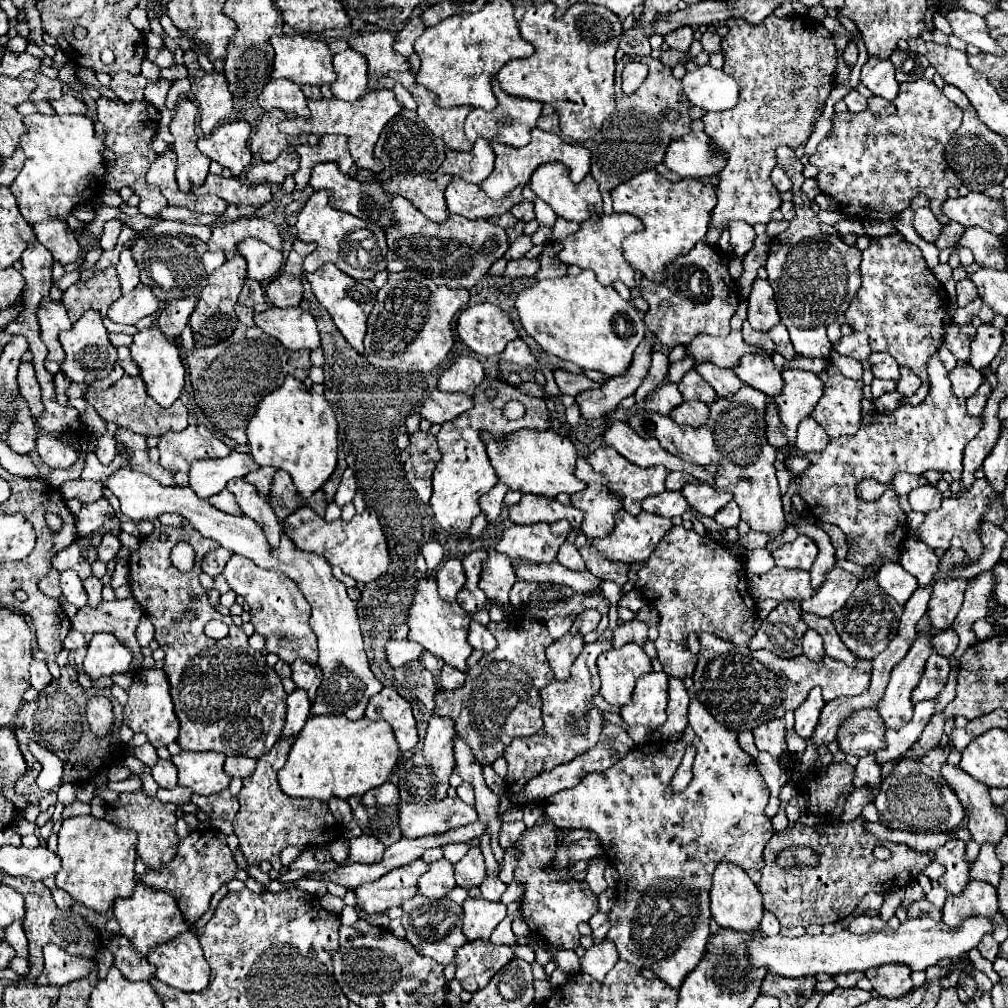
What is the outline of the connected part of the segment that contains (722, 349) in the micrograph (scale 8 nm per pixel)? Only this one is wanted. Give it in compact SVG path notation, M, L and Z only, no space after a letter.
M741 301L737 313L731 319L731 335L725 339L717 339L717 337L707 337L701 335L697 339L693 339L687 345L687 353L695 357L695 361L711 361L717 367L737 367L741 355L747 353L757 353L761 351L759 347L751 347L743 341L741 337L741 323L747 319L747 305Z

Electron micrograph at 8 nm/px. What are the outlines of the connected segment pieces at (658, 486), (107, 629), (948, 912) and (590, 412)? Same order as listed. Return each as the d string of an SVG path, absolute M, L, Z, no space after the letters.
M599 447L597 451L593 451L591 455L587 455L587 461L593 469L597 469L599 473L605 475L605 479L609 481L607 483L607 489L615 495L621 495L623 497L623 509L629 511L631 515L639 515L641 513L641 501L649 495L659 495L661 491L665 491L665 477L667 477L667 471L665 467L647 467L647 469L641 469L629 461L625 461L613 447Z
M131 599L123 601L101 601L99 607L81 607L71 619L75 631L81 633L113 633L125 647L131 647L133 655L141 653L141 647L135 637L135 627L143 611L139 603Z
M971 881L961 895L949 895L943 907L943 923L947 927L959 927L961 921L981 915L991 919L997 913L997 891L983 881Z
M643 341L637 347L635 355L633 355L633 363L629 365L629 371L625 371L625 375L617 375L617 379L607 379L603 383L603 387L583 391L575 397L575 401L581 409L581 415L595 419L595 417L601 417L607 411L615 409L621 399L625 399L637 391L643 377L647 375L649 363L651 363L651 343Z

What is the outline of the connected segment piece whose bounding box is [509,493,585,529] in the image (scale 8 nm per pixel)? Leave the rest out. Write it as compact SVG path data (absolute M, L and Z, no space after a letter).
M529 493L529 495L523 495L519 503L509 507L509 517L513 523L519 523L519 525L555 523L561 519L567 519L571 523L571 527L579 529L585 513L571 505L561 505L555 499L541 497L541 495L537 497L537 495Z

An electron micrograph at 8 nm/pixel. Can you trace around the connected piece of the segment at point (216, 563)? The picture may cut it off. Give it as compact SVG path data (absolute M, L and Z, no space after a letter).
M217 547L217 549L209 551L209 553L203 557L203 565L201 565L203 573L207 573L207 575L211 575L211 577L223 573L223 567L225 567L225 563L229 561L231 555L233 555L233 553L227 551L227 549L223 549L223 547Z

